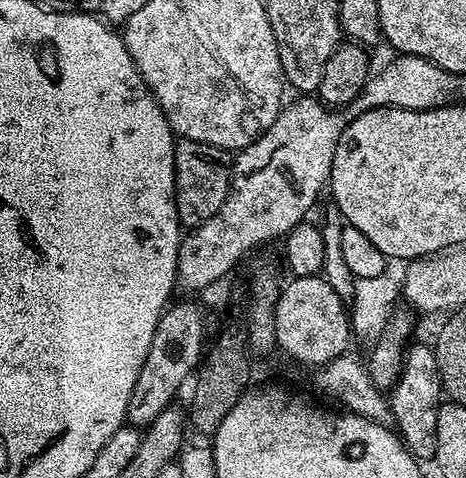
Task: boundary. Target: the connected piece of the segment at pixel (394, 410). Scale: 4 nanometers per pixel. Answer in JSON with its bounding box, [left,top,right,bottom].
[388,344,444,462]

